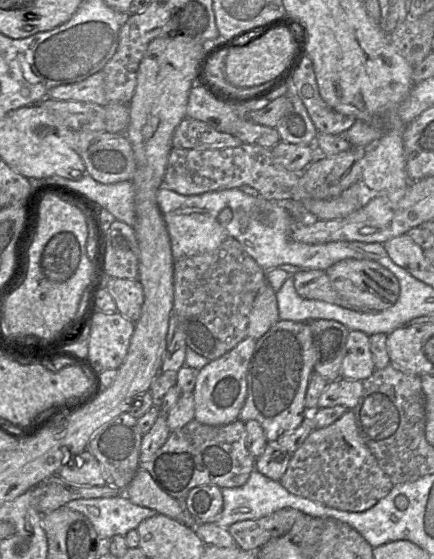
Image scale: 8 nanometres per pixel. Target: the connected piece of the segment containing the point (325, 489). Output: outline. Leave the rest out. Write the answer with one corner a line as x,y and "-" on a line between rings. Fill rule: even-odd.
350,409
331,425
314,429
308,435
292,455
280,483
294,495
350,512
372,508
394,486
361,437

